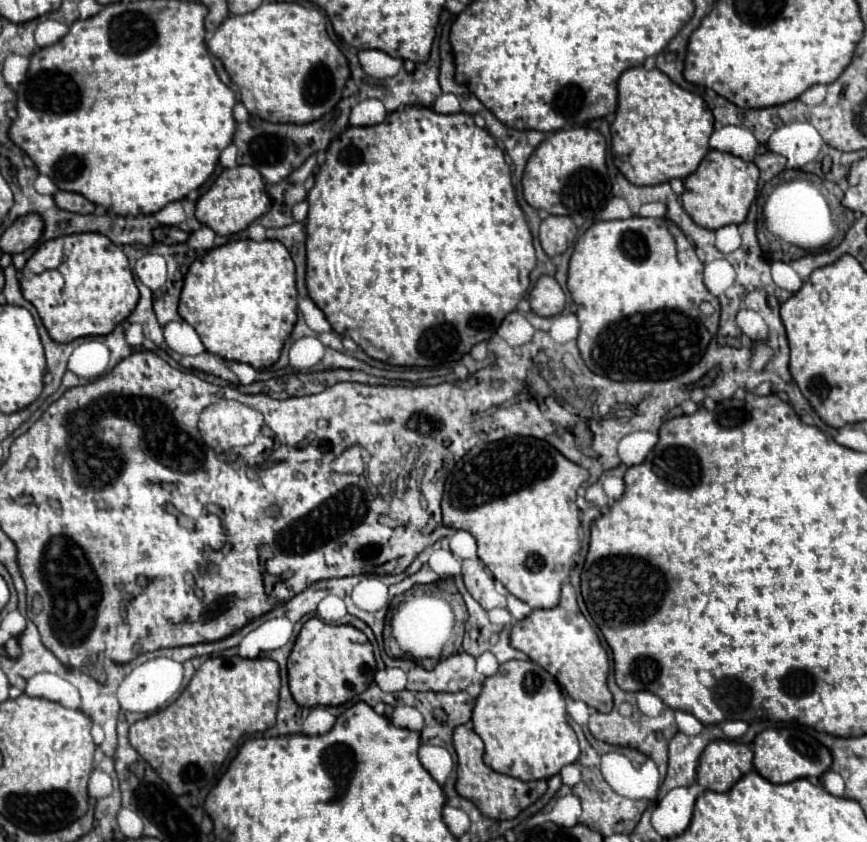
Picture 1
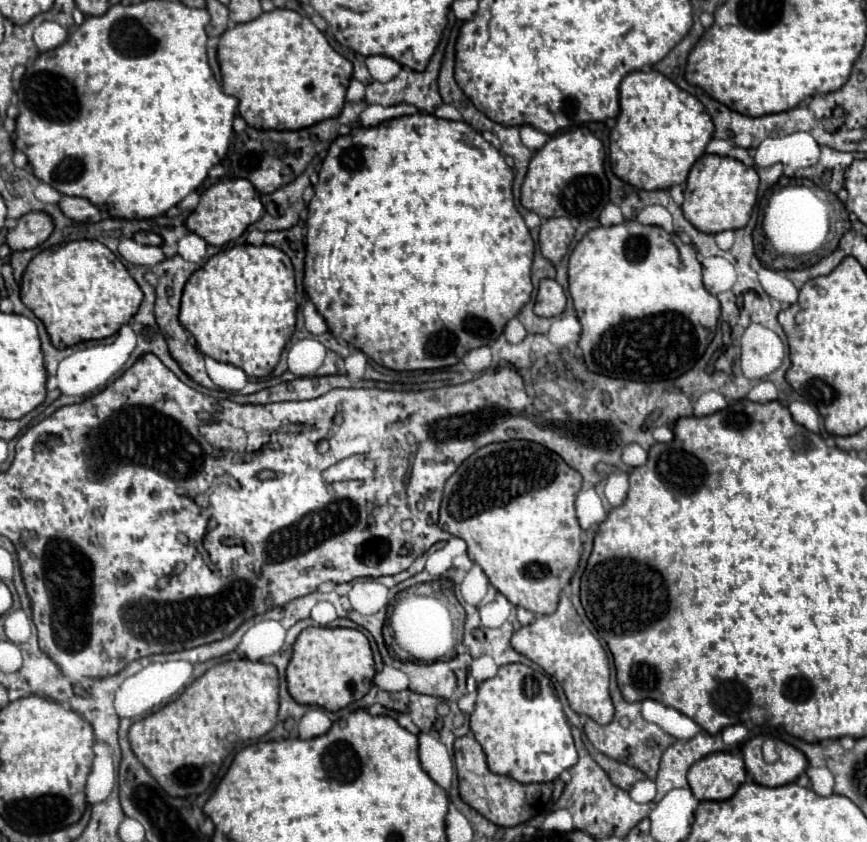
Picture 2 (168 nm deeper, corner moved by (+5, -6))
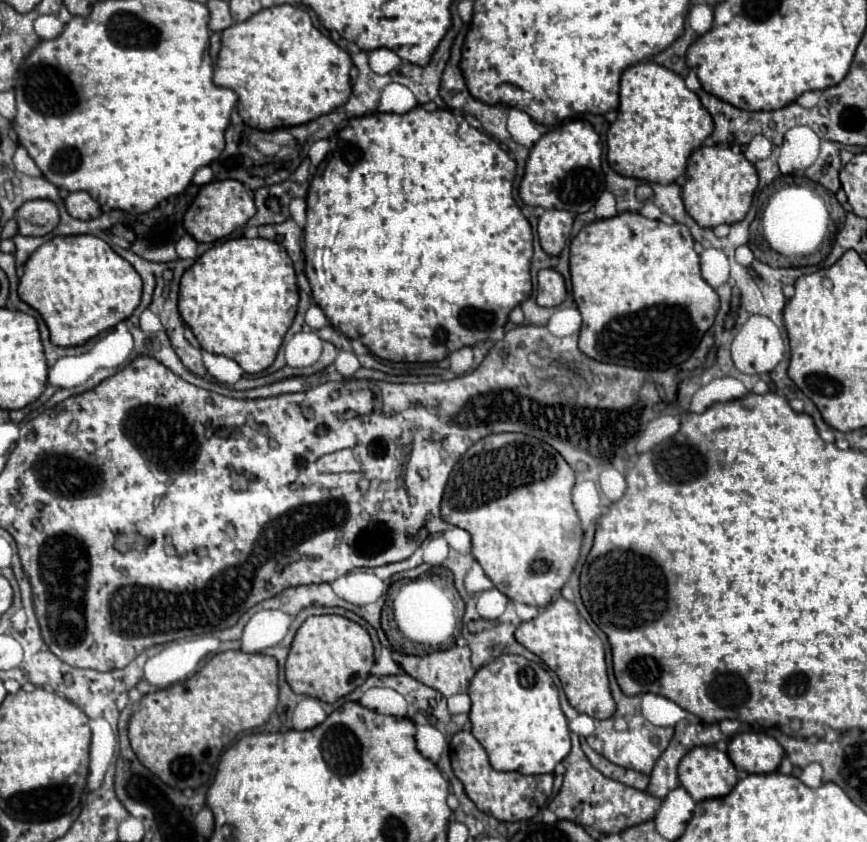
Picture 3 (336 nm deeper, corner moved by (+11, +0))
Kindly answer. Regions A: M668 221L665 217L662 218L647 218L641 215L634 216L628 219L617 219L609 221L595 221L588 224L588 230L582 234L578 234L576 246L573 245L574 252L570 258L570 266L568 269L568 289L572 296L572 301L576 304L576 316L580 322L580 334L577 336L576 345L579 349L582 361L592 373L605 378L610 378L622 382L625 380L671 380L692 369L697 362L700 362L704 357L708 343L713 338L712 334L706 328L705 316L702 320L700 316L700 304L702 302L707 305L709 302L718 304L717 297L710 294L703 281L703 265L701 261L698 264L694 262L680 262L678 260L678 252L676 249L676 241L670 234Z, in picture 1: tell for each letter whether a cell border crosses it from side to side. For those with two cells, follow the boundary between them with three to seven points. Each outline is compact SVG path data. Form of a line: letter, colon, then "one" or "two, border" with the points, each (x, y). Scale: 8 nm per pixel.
A: one

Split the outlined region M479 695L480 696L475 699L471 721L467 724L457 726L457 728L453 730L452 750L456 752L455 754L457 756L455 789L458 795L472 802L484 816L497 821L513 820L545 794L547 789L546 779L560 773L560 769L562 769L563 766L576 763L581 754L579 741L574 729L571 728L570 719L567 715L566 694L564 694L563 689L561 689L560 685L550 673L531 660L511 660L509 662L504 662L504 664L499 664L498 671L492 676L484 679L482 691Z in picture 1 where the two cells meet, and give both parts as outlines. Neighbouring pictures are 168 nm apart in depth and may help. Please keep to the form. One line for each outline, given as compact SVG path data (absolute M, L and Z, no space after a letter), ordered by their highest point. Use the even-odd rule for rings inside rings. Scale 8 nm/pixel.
M511 660L499 664L498 671L484 679L479 695L475 699L470 723L484 744L483 762L486 766L500 774L533 781L551 778L560 773L563 766L576 763L581 751L567 715L566 694L544 668L531 660Z
M471 723L462 724L453 730L452 750L456 753L456 792L478 808L488 818L497 821L513 820L530 805L538 801L547 789L546 779L524 781L495 772L483 762L484 744L474 732Z

